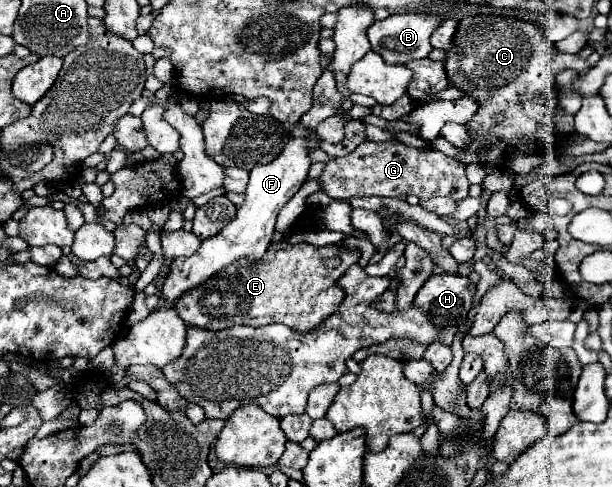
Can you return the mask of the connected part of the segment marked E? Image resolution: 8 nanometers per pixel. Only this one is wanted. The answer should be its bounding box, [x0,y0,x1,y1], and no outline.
[174,242,360,332]

